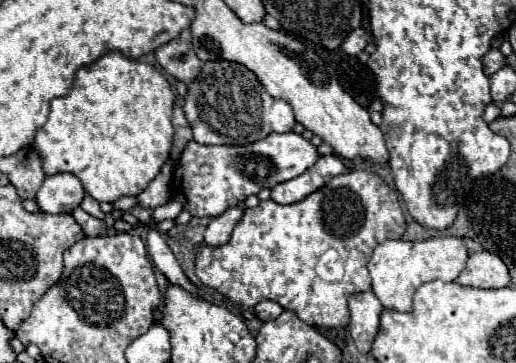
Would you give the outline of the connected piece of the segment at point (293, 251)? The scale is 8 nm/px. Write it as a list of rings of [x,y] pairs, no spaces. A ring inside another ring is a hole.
[[[355,169],[343,175],[333,177],[319,191],[307,195],[303,201],[291,205],[279,205],[275,201],[261,201],[253,209],[245,209],[241,221],[235,225],[229,241],[221,247],[197,245],[195,255],[195,275],[207,287],[217,289],[233,303],[243,307],[255,307],[263,299],[277,301],[283,309],[293,311],[301,321],[313,327],[347,327],[351,313],[347,307],[347,299],[355,293],[363,293],[371,289],[371,277],[367,271],[367,261],[371,259],[371,251],[377,243],[385,239],[401,239],[405,233],[405,215],[399,203],[397,193],[373,171]],[[337,249],[343,263],[345,275],[337,283],[325,283],[315,273],[317,259],[327,251]]]

